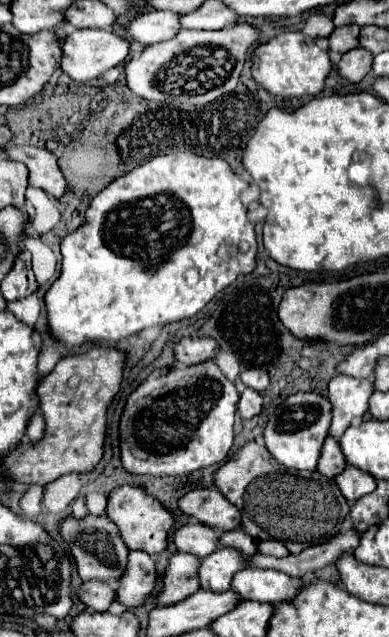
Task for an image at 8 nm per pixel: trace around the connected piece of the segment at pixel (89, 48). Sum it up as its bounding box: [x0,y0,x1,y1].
[62,30,128,82]

